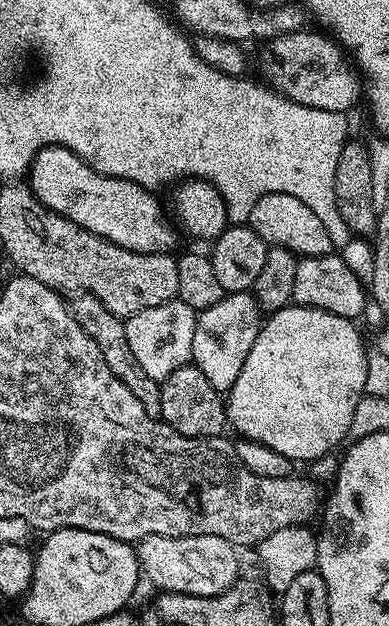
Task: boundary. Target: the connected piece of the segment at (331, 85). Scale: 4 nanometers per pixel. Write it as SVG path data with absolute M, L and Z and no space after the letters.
M300 29L268 40L262 46L265 48L261 51L260 78L277 94L299 105L346 113L356 105L357 99L359 103L362 80L341 44L320 30L312 30Z

